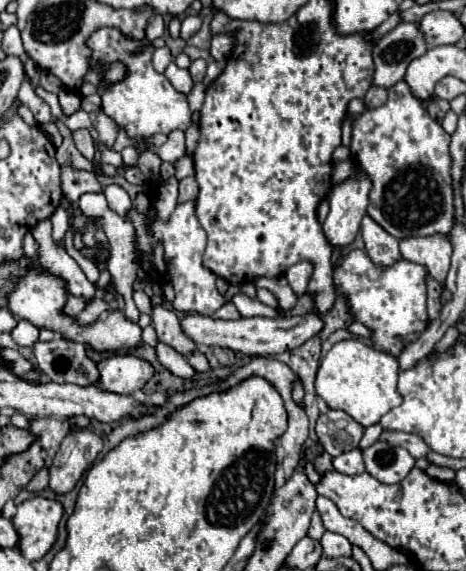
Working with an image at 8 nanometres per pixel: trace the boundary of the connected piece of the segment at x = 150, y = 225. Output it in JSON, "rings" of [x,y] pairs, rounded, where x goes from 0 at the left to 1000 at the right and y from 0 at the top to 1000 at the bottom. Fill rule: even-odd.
{"rings":[[[395,352],[382,356],[378,366],[369,370],[361,387],[348,387],[335,377],[313,377],[300,373],[292,363],[283,363],[270,377],[270,384],[288,394],[288,412],[292,412],[292,436],[300,450],[322,447],[339,426],[352,429],[352,485],[348,492],[365,492],[373,499],[373,541],[386,548],[425,548],[425,552],[455,552],[464,541],[472,541],[481,531],[498,527],[502,517],[515,513],[515,499],[494,499],[489,510],[476,517],[464,506],[464,482],[446,475],[433,464],[433,443],[442,433],[442,412],[438,401],[429,398],[421,373],[416,373],[416,352]]]}

